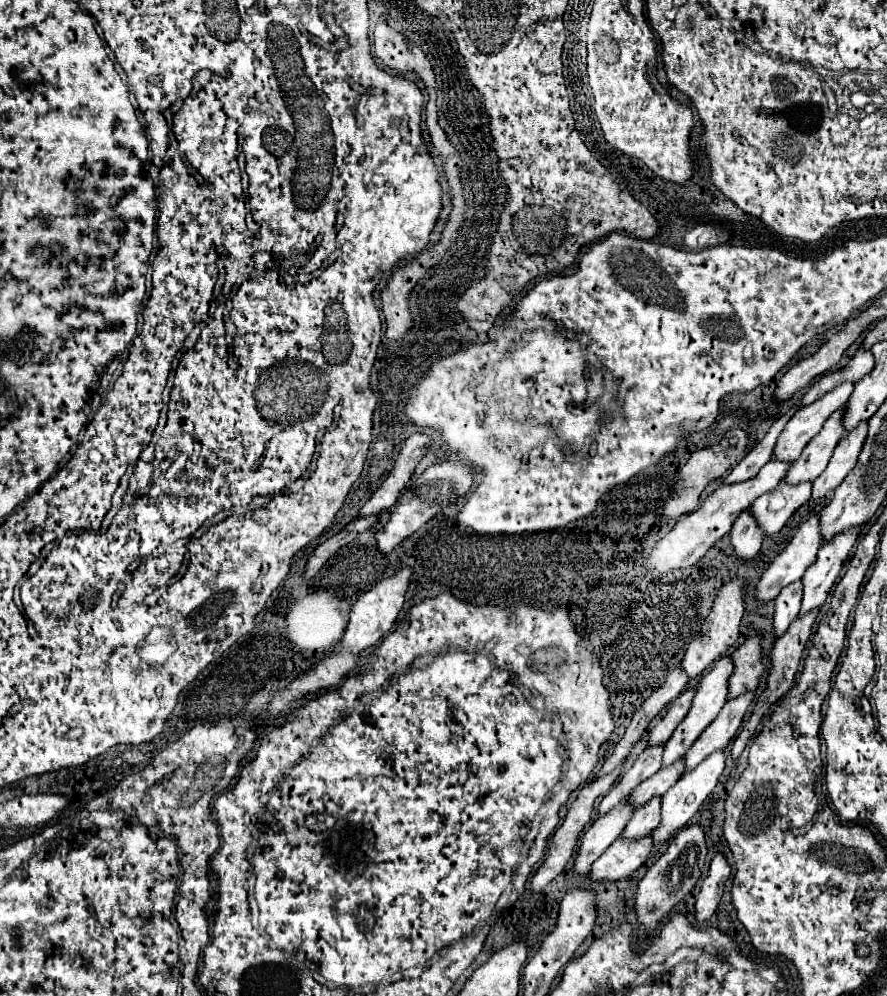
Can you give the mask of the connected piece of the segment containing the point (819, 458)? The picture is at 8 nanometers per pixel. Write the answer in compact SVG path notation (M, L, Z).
M840 409L826 419L822 431L814 435L814 439L806 445L806 451L802 451L802 455L788 467L784 481L788 485L814 481L826 469L832 451L842 439L842 435L844 431L842 431L842 409Z

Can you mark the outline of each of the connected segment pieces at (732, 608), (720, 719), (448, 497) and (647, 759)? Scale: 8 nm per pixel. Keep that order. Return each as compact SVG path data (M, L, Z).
M732 579L730 583L726 583L720 591L718 591L718 597L714 601L714 607L712 607L712 613L708 615L708 619L704 621L702 625L702 631L700 635L688 645L688 651L680 663L682 671L688 675L690 681L698 679L708 667L712 667L718 657L724 657L726 651L736 643L738 639L738 625L742 621L742 615L744 615L744 599L742 599L742 587L744 587L744 579Z
M750 691L750 693L740 695L740 697L736 697L736 699L732 699L732 701L728 701L724 705L724 709L714 719L714 723L702 731L702 735L696 739L696 743L686 753L686 757L684 757L684 761L686 761L684 773L692 771L708 755L712 755L714 751L724 749L734 739L752 697L754 697L754 693Z
M444 461L444 463L438 463L438 465L428 467L400 495L396 507L390 513L390 521L376 533L378 549L382 553L390 553L396 545L400 545L414 531L418 531L426 521L430 521L432 517L436 517L442 509L446 509L448 505L452 505L458 499L462 499L468 493L468 489L472 487L472 473L474 473L472 467L462 465L462 463L452 463L452 461Z
M662 745L660 747L648 747L636 759L636 763L632 765L632 769L628 769L624 773L624 777L618 781L618 785L612 787L612 791L600 801L600 805L596 809L598 811L596 817L606 815L612 807L616 807L620 801L624 801L638 783L642 783L644 779L652 777L660 769L660 763L662 763Z

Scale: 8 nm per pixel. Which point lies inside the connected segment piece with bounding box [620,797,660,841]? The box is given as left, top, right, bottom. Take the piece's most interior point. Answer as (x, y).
(644, 821)

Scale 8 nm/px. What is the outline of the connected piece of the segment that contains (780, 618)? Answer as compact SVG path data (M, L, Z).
M800 581L790 583L788 587L784 587L780 591L780 595L774 601L776 611L774 611L774 621L772 621L772 633L776 637L784 635L786 629L790 627L790 623L798 617L800 601L802 601L802 583Z

